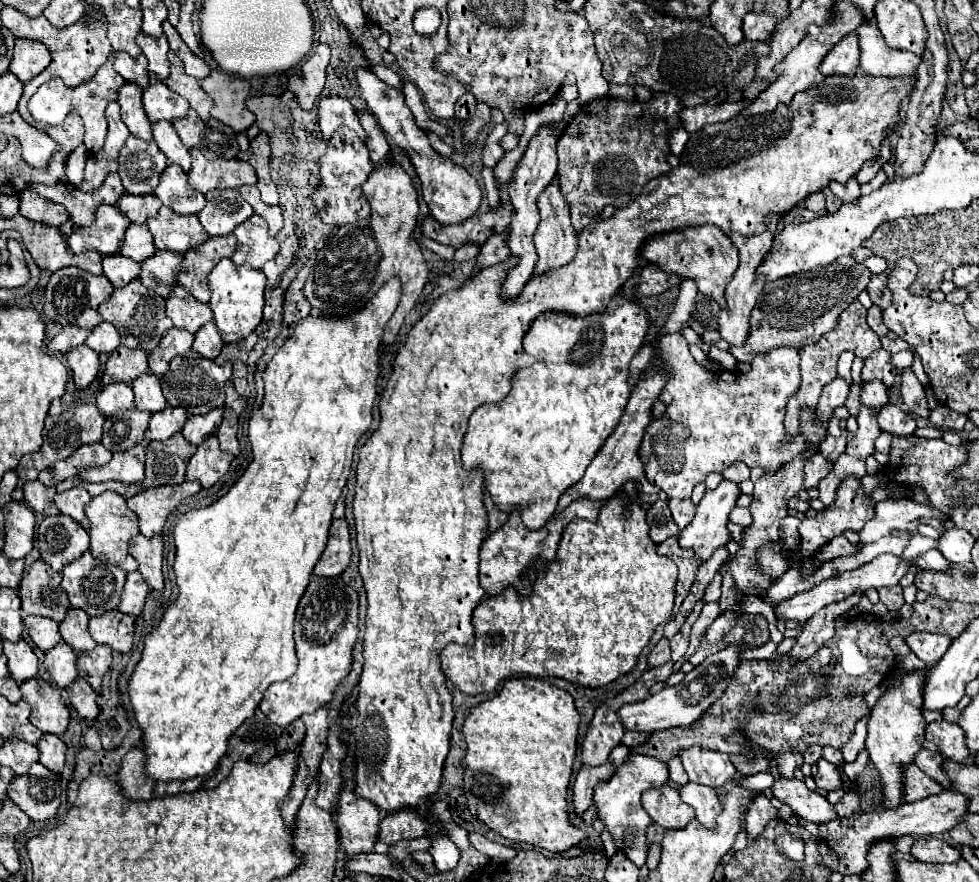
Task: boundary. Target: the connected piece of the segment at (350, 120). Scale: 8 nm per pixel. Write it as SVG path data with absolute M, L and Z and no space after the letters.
M325 97L319 101L317 115L319 115L319 129L323 133L323 141L329 141L339 127L349 127L359 135L361 141L367 141L367 133L363 131L357 111L349 101L341 97Z

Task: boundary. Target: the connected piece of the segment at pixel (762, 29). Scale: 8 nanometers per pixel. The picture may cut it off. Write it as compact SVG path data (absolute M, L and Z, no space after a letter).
M747 13L745 15L745 21L743 21L743 33L745 33L745 39L749 41L755 41L755 39L765 39L765 35L769 35L775 27L775 17L767 15L767 13Z

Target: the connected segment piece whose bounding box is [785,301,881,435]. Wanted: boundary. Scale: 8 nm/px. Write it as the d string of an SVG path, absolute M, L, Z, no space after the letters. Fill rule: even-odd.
M855 301L855 303L843 313L843 317L839 317L839 325L837 325L835 331L825 333L825 335L819 339L819 343L799 349L799 355L801 355L801 387L799 387L799 391L797 391L797 393L789 399L789 403L787 403L785 429L787 429L789 435L797 435L797 433L799 433L799 409L801 409L803 405L811 405L811 407L815 409L817 403L819 403L819 395L821 395L823 385L827 385L827 381L833 381L833 379L837 377L835 365L837 365L839 355L841 355L845 349L853 351L853 353L855 353L857 357L861 357L861 359L867 359L875 349L881 349L881 341L879 341L879 337L869 329L865 317L867 317L867 309L865 309L859 301Z

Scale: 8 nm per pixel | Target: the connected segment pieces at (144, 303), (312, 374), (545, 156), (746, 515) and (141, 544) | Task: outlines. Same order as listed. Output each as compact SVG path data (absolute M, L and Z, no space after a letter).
M133 279L129 285L115 289L111 299L107 299L101 307L99 313L103 315L105 321L113 323L121 331L121 345L125 347L141 347L145 351L151 351L159 345L161 335L173 327L171 319L165 315L165 299L159 297L157 293L151 293L139 279Z
M393 277L379 289L379 293L373 297L373 301L367 303L365 309L355 313L353 317L345 319L325 319L315 317L315 313L301 319L293 331L293 335L283 343L283 347L273 355L273 359L267 363L267 369L263 373L265 381L265 397L259 409L249 419L249 441L253 447L253 461L245 469L245 473L239 477L239 481L215 503L203 509L187 511L179 523L173 529L175 539L175 583L179 587L179 597L173 605L169 605L157 623L157 627L145 637L145 647L141 653L141 661L135 665L133 675L129 677L129 699L133 707L135 721L139 729L143 731L143 749L145 749L145 775L153 781L185 781L199 775L209 775L219 759L225 755L227 739L233 735L233 731L247 719L253 717L255 709L259 707L263 693L273 681L285 681L297 671L297 657L295 657L295 641L293 641L293 623L295 623L295 609L299 603L299 597L303 597L303 589L307 589L309 579L313 577L313 567L319 561L323 553L323 545L329 537L329 525L335 501L339 499L347 475L351 469L353 459L353 447L357 445L359 437L369 429L371 425L371 409L377 395L377 377L379 377L379 347L381 337L387 321L391 319L397 303L401 297L401 281Z
M543 125L537 131L537 135L529 141L525 155L517 163L517 169L515 169L515 175L513 175L513 183L509 185L509 197L511 197L511 205L513 205L509 249L511 249L513 255L519 257L519 263L515 265L515 269L509 271L507 281L503 283L501 297L505 297L505 299L515 299L521 293L523 285L533 275L533 267L537 263L537 251L535 251L535 245L533 245L533 235L535 235L537 225L539 225L537 197L551 183L551 177L555 177L555 173L557 173L557 153L555 153L555 143L559 139L557 135L559 135L559 131L549 129L549 125Z
M735 507L735 509L731 511L731 521L737 523L737 525L741 525L741 527L749 527L749 525L753 523L753 517L751 517L749 509L745 509L745 507Z
M137 535L129 541L129 553L139 561L139 573L151 589L163 589L163 539L161 535Z

